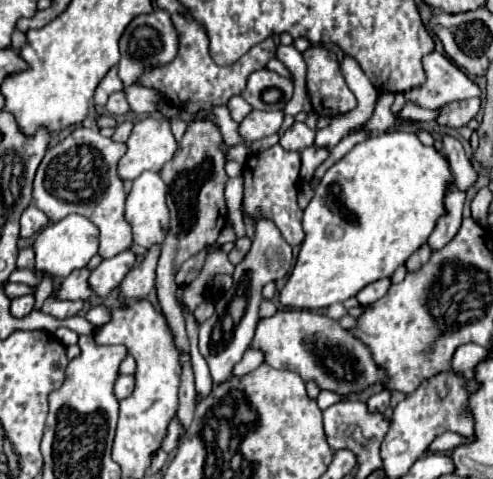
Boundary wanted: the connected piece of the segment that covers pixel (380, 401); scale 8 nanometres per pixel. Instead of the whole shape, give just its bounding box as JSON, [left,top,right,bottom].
[367,389,391,413]

